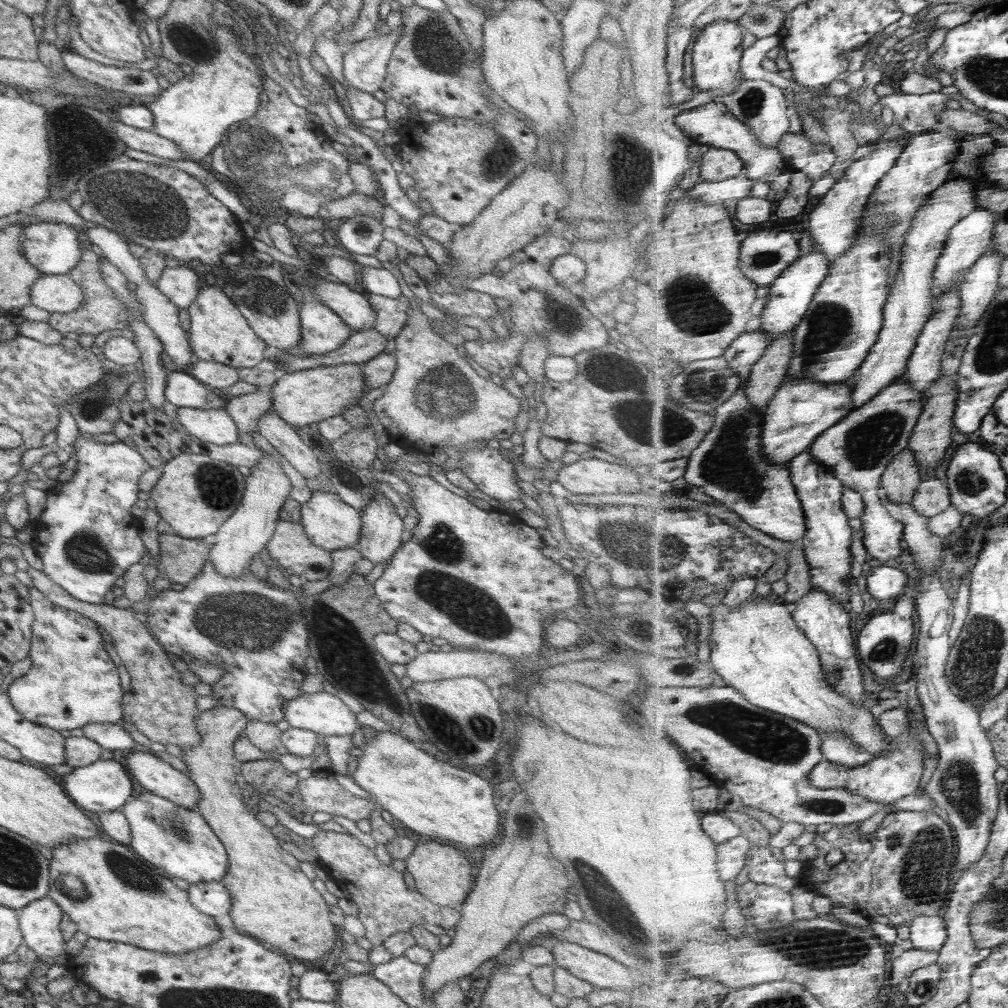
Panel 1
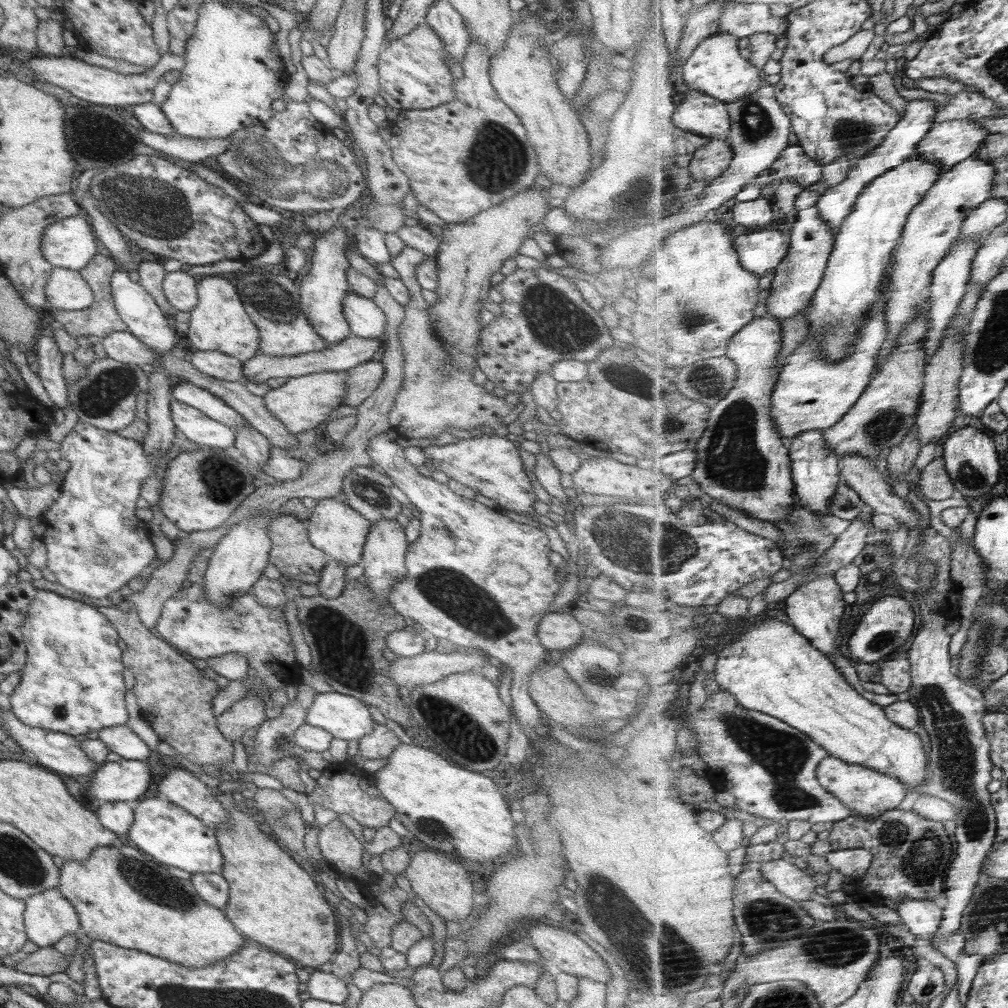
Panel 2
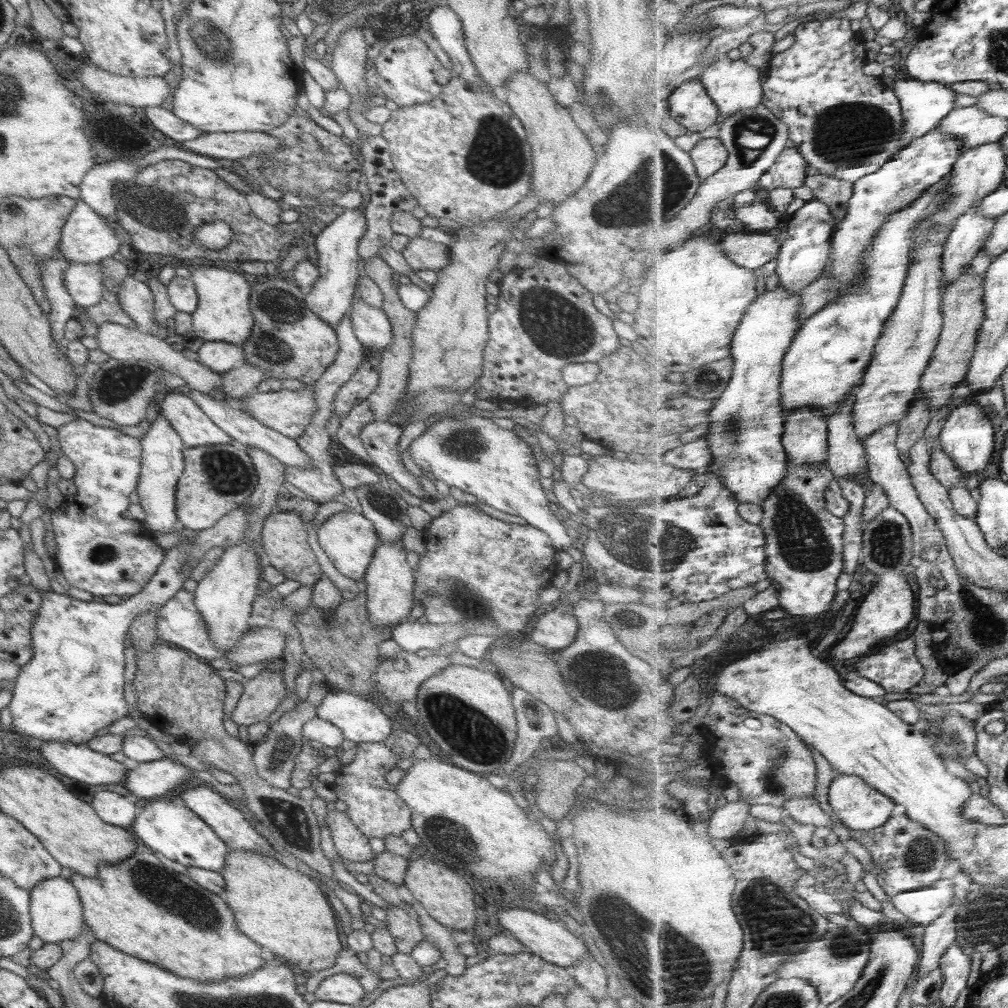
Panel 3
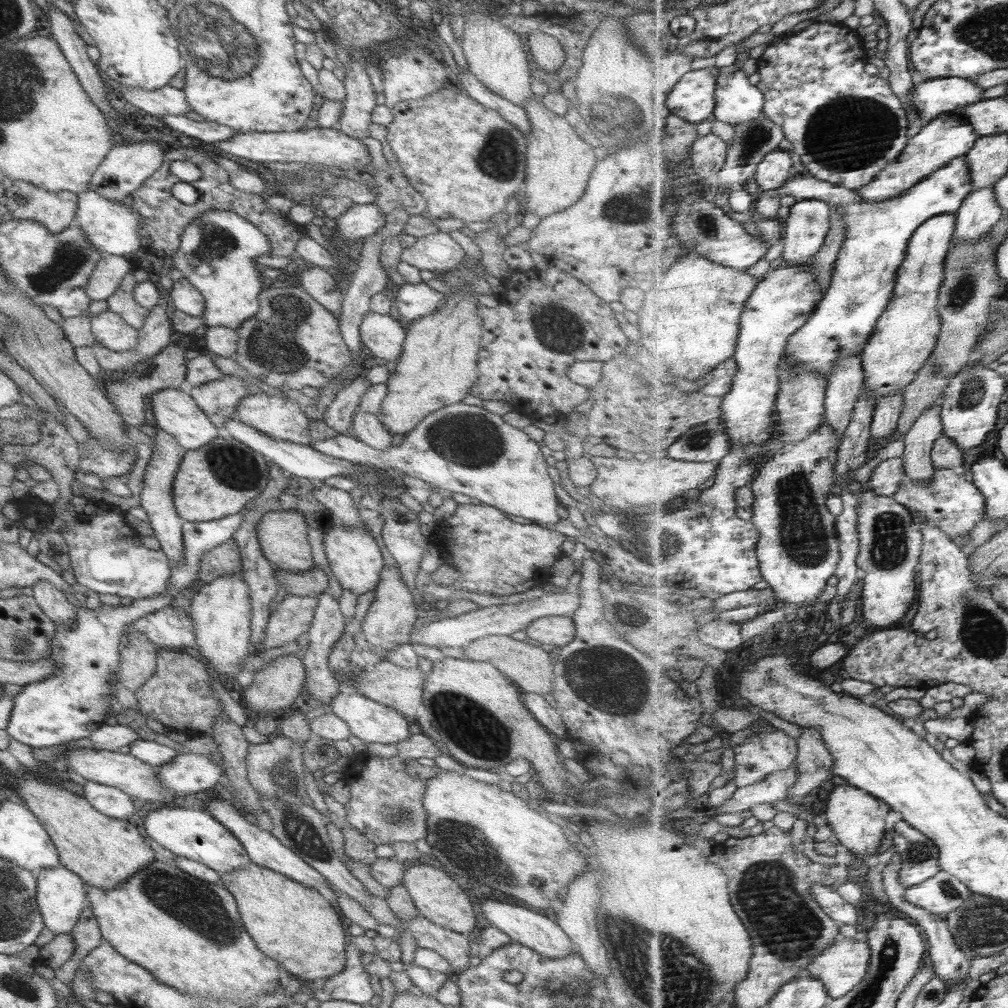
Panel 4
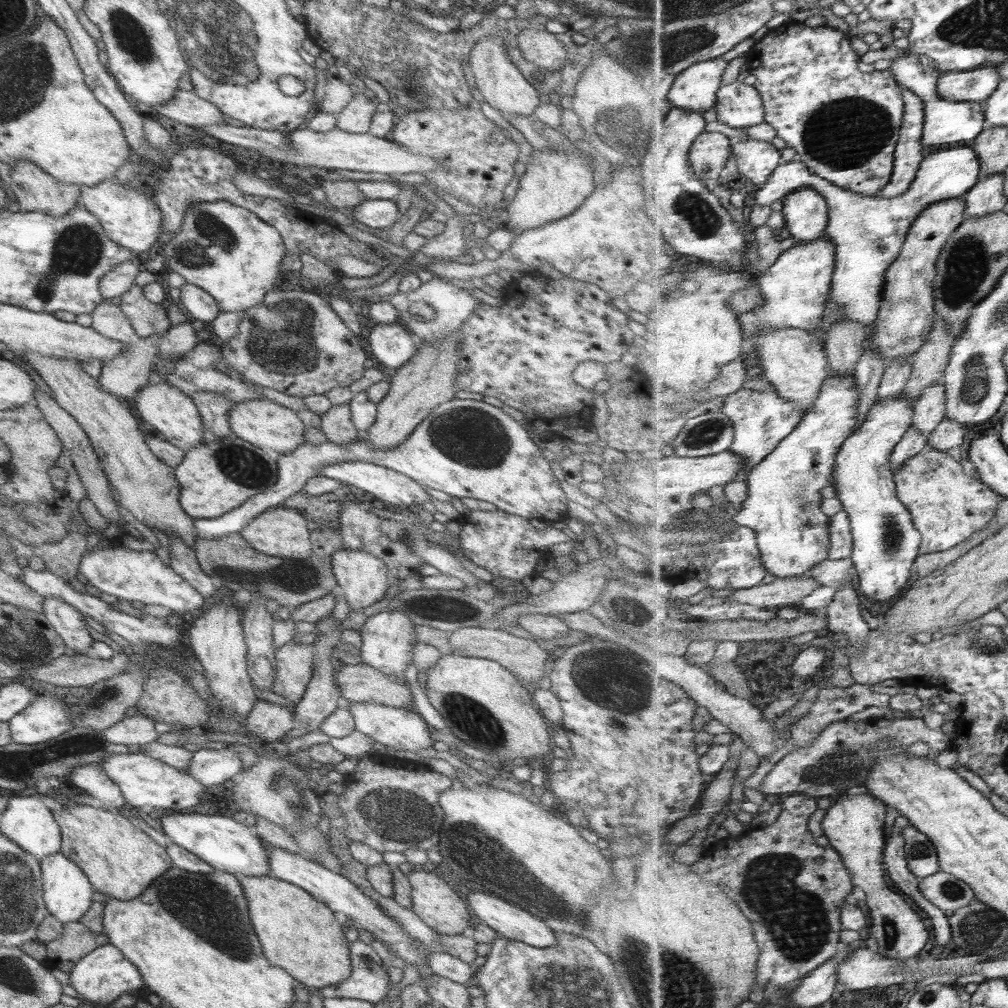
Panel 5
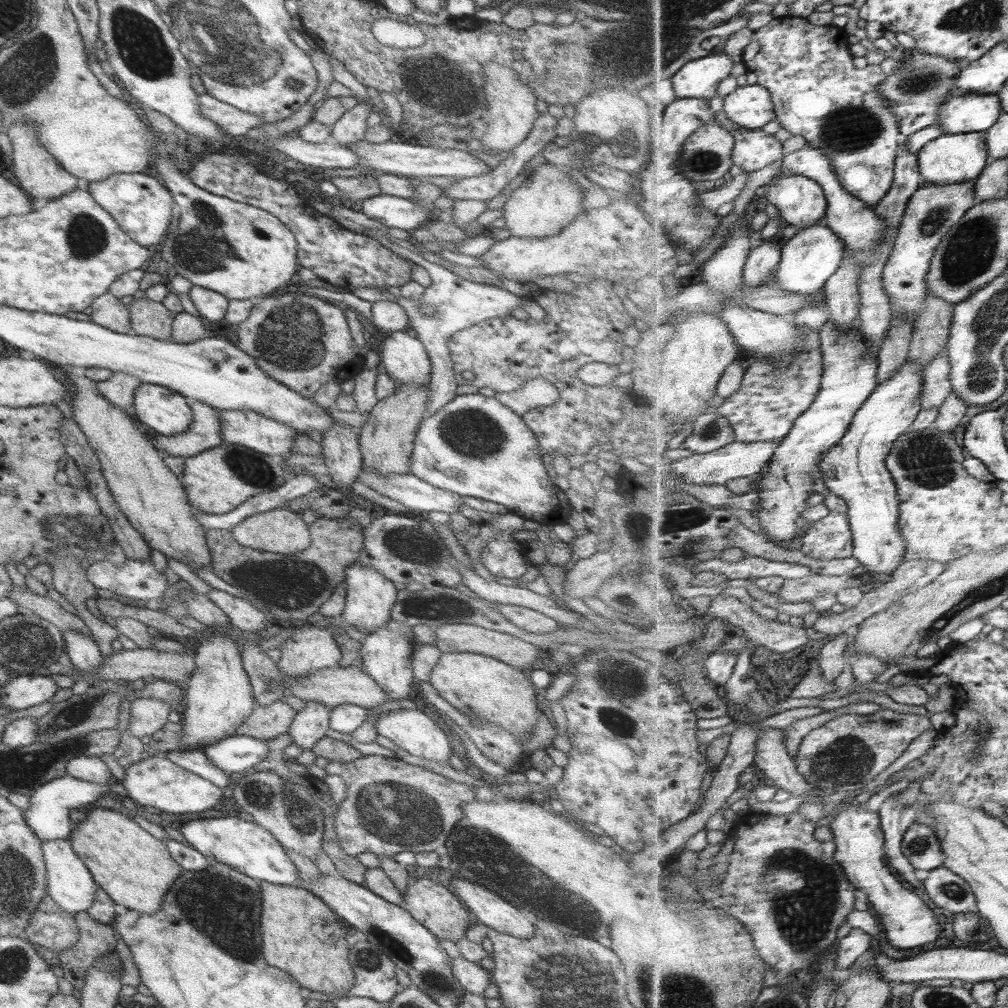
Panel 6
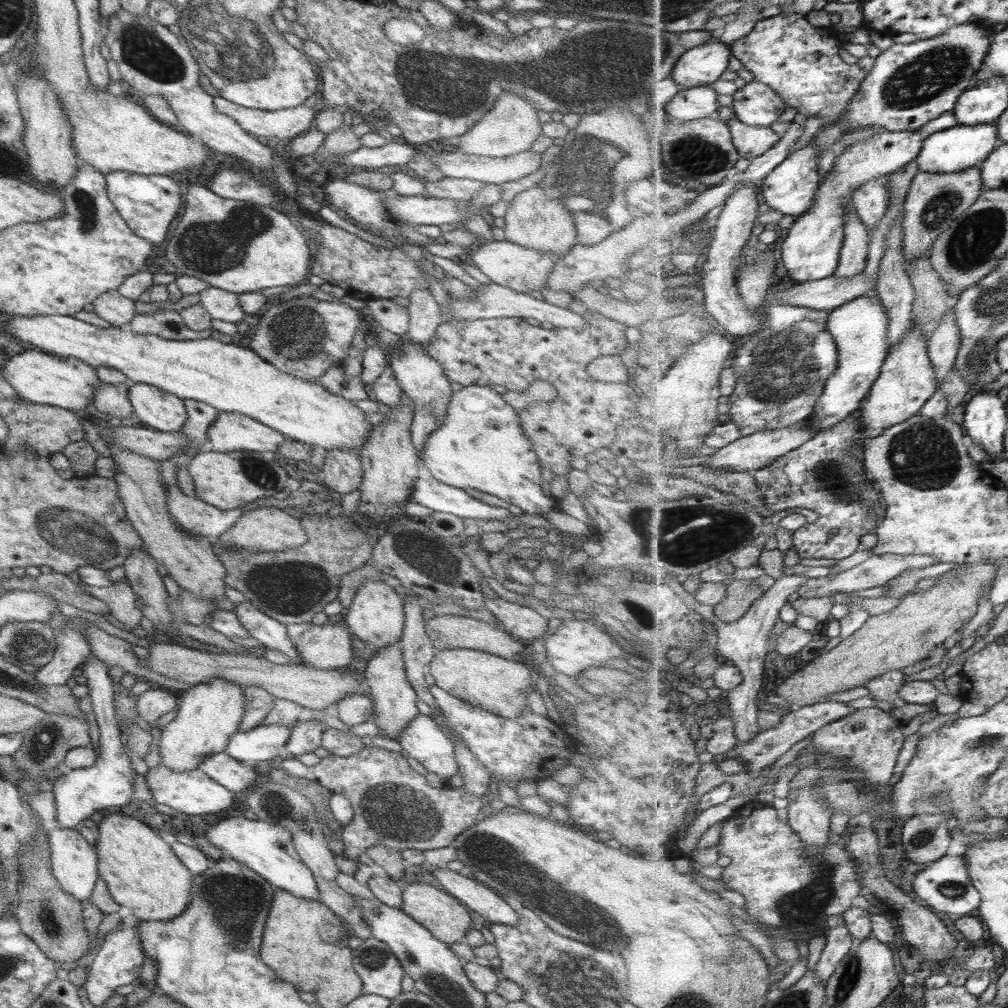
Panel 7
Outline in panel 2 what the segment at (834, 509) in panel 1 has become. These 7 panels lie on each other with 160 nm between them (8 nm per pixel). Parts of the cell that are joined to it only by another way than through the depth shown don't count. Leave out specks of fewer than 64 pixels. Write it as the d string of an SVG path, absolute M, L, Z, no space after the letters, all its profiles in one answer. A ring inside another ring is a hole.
M822 430L802 432L788 445L792 457L792 479L796 481L799 503L820 515L831 515L832 498L837 494L839 484L843 480L838 452L829 446Z

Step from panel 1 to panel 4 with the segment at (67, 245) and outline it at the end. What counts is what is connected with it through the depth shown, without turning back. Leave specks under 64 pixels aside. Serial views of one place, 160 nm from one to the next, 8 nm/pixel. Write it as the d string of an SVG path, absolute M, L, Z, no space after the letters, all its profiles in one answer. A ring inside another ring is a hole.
M85 190L76 195L76 211L71 225L77 226L81 234L87 238L89 246L93 247L100 254L113 256L123 256L123 254L133 254L139 250L141 240L139 240L139 223L141 215L138 215L126 201L115 202L107 200L96 192Z

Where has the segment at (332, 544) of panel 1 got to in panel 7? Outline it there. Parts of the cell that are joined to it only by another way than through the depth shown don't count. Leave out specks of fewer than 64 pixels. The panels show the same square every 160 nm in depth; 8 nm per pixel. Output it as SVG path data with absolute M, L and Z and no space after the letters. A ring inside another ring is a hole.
M365 581L357 587L351 605L342 612L340 619L349 633L362 644L370 647L374 652L383 647L397 643L402 634L404 600L393 588L383 581Z

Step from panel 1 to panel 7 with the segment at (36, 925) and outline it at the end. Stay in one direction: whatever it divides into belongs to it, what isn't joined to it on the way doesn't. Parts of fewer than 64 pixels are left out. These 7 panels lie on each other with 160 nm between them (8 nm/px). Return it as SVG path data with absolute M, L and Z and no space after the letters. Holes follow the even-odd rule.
M55 827L48 832L47 844L50 851L50 871L66 895L81 902L88 900L90 892L98 879L96 869L96 852L89 837L83 837L78 828Z

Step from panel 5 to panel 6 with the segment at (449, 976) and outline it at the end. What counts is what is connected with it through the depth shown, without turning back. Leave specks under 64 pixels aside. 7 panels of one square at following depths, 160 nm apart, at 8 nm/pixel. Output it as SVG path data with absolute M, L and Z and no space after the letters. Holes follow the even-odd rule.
M460 956L455 959L453 958L451 964L452 975L464 992L483 996L483 990L485 990L490 983L489 971Z

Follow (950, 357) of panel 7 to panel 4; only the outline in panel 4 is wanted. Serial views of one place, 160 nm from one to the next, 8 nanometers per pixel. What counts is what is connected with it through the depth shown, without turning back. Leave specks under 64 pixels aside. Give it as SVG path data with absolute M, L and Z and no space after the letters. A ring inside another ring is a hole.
M939 407L928 408L913 428L900 437L905 444L905 472L920 485L930 485L936 471L932 450L935 441L944 433L941 411Z

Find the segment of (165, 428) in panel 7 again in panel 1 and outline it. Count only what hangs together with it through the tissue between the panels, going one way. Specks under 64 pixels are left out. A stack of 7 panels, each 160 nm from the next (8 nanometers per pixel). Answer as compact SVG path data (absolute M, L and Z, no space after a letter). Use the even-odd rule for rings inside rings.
M176 408L176 420L197 440L223 446L238 442L237 429L224 408Z

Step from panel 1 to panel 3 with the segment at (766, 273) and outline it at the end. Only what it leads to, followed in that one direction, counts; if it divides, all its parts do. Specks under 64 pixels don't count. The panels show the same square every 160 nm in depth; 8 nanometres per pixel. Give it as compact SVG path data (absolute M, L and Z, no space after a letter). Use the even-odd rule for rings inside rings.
M719 231L723 236L717 236L717 241L726 255L743 268L756 271L765 266L780 254L782 244L777 242L776 232L761 232L753 234L750 231L733 232L728 234Z

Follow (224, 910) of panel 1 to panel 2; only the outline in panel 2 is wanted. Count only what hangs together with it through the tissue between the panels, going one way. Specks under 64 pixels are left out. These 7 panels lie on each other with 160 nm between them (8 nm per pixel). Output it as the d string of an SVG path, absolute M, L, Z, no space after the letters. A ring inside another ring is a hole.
M195 873L189 878L199 898L209 906L224 910L228 899L228 882L215 873Z

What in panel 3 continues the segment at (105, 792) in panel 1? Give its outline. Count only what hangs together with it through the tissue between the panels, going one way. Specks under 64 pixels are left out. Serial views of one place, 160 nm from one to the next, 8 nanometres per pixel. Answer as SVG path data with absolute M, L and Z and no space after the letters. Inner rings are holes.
M161 758L149 762L130 764L122 786L135 798L163 796L189 780L195 771L171 759Z

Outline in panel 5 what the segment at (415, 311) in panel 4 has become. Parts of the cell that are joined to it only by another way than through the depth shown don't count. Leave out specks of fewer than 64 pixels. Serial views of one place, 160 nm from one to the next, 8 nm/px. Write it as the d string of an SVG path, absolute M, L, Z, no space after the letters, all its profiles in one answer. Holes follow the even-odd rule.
M440 277L430 278L427 282L421 283L415 290L410 290L409 292L397 291L387 296L387 301L396 309L399 323L413 334L416 341L424 342L427 345L440 342L452 330L458 330L463 321L467 320L467 317L471 316L474 310L481 305L473 295L470 295L464 289L440 279ZM415 302L421 302L427 304L429 308L433 308L435 317L426 320L418 315L409 314L409 306L415 304Z

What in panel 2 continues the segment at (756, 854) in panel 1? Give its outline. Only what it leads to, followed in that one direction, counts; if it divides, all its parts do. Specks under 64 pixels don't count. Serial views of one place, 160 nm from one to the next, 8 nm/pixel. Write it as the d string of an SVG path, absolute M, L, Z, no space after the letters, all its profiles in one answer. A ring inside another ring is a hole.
M783 859L766 862L762 866L765 878L789 898L801 902L811 900L818 882L809 873Z

